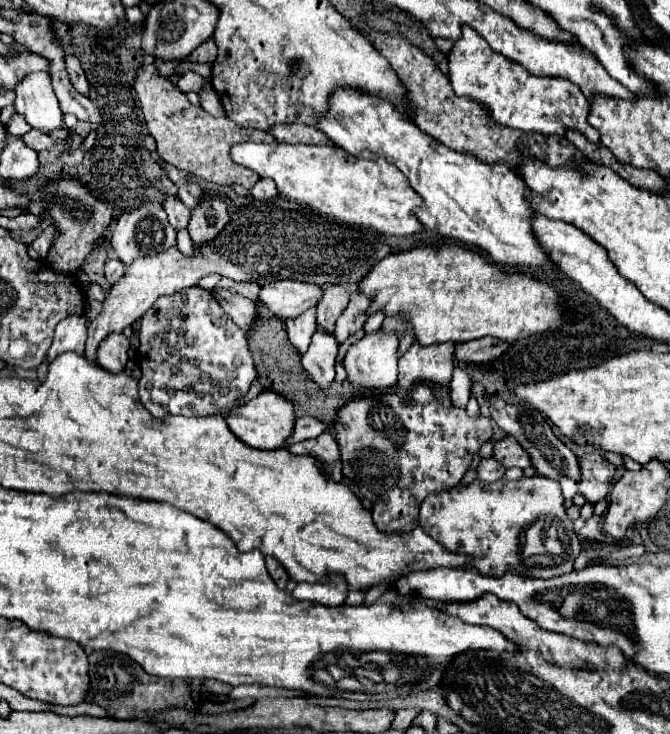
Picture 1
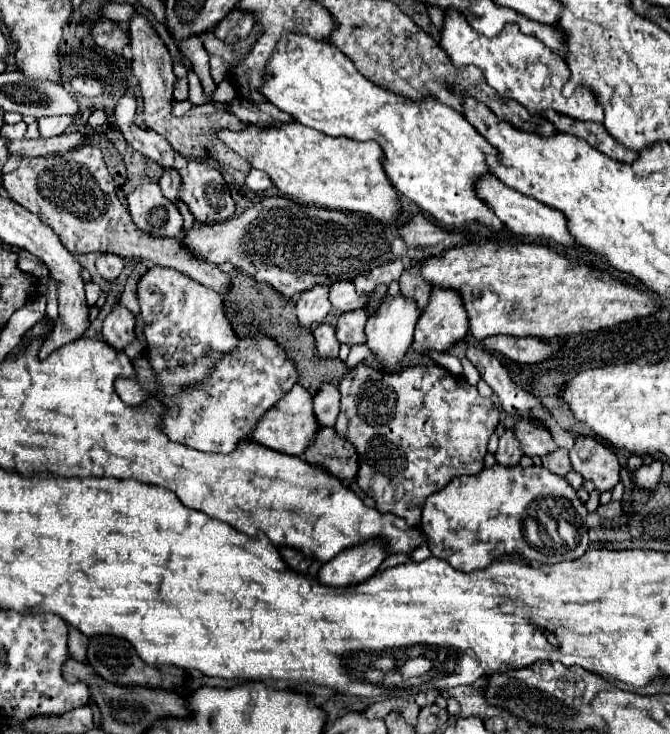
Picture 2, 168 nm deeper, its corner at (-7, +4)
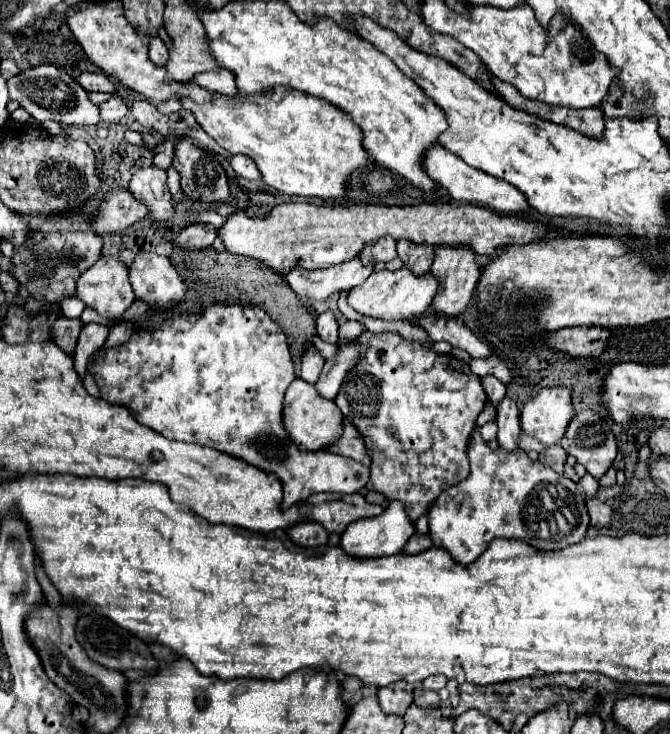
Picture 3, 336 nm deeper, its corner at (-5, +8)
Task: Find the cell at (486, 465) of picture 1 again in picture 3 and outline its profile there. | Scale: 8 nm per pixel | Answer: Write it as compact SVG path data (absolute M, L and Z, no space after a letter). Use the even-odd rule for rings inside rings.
M505 397L497 405L497 425L499 425L499 433L497 433L499 447L505 451L519 449L521 427L519 427L519 407L515 401Z

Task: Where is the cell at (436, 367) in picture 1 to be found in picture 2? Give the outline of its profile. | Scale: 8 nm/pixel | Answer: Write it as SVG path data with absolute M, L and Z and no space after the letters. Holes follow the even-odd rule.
M433 287L431 299L427 307L423 309L417 327L415 327L415 343L413 349L419 353L425 353L427 349L435 349L439 353L445 353L449 347L453 347L457 341L465 339L469 331L469 317L465 311L465 305L461 301L461 293L449 287Z

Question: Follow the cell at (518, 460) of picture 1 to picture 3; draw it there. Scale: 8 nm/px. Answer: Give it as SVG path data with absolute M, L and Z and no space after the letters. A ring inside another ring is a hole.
M567 387L541 389L521 409L521 431L545 445L555 445L563 439L573 413Z

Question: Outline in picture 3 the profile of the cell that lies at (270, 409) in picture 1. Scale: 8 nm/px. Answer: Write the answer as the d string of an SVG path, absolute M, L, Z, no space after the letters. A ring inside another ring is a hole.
M295 379L287 393L285 393L285 405L283 405L283 429L291 435L291 441L297 443L297 447L303 447L305 451L317 451L331 445L341 435L341 411L333 401L323 399L315 387L303 379Z

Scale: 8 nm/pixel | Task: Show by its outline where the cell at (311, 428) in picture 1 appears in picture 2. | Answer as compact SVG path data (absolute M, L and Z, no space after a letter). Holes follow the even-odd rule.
M323 383L317 391L317 395L313 397L313 405L315 405L315 415L321 427L333 427L335 419L339 415L339 389L333 383Z

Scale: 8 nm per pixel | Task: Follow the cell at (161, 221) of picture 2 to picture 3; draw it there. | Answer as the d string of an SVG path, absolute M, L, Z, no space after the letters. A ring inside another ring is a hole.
M157 167L139 169L131 183L129 191L149 207L149 219L165 223L175 217L175 209L171 203L171 193L167 189L167 173Z

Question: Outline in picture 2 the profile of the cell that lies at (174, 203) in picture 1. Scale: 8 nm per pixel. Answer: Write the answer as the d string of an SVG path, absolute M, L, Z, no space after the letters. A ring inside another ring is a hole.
M165 169L161 179L159 179L159 185L163 189L163 195L167 195L167 199L171 199L175 203L175 199L179 197L179 185L181 185L179 171L177 169Z

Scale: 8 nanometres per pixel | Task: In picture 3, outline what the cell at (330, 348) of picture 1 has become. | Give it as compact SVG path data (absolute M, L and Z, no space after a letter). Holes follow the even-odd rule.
M331 311L321 313L317 317L317 331L319 331L319 337L323 341L329 341L329 343L337 341L337 319L333 317Z

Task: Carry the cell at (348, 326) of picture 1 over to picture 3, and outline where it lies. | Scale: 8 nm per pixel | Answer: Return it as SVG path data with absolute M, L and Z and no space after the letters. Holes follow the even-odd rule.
M391 237L379 239L375 245L369 245L363 249L363 265L375 265L375 263L387 263L397 257L397 243Z

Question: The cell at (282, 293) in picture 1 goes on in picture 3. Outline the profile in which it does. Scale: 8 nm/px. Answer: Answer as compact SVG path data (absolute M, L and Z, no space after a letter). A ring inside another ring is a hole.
M401 267L399 271L393 271L393 273L383 269L383 271L371 273L365 283L347 291L347 303L365 317L411 323L429 311L435 291L437 291L437 281L429 273L423 277L417 277L417 275L411 275L407 267Z

